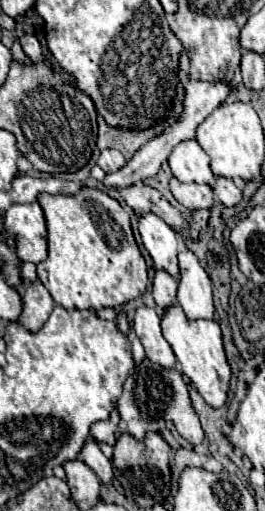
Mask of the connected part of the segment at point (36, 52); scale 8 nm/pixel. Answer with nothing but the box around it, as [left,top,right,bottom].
[19,33,43,61]

